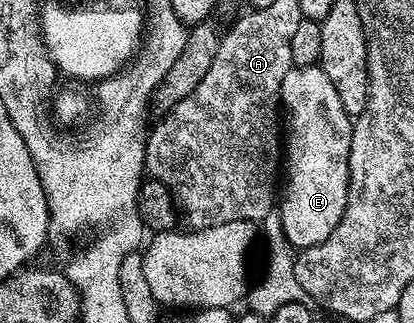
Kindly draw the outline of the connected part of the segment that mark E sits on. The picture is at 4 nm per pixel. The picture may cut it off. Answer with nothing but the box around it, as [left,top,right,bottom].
[279,65,354,251]

